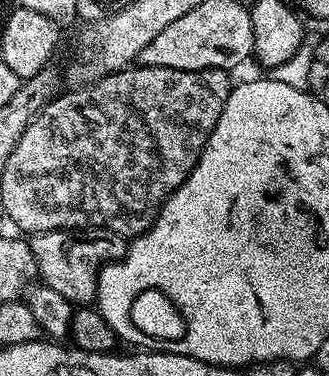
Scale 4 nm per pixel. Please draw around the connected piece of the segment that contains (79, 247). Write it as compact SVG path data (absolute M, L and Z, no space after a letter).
M87 230L66 238L61 232L41 232L29 240L35 259L37 276L72 306L91 306L96 303L95 291L99 285L97 269L101 262L114 262L127 255L128 241L106 230Z

